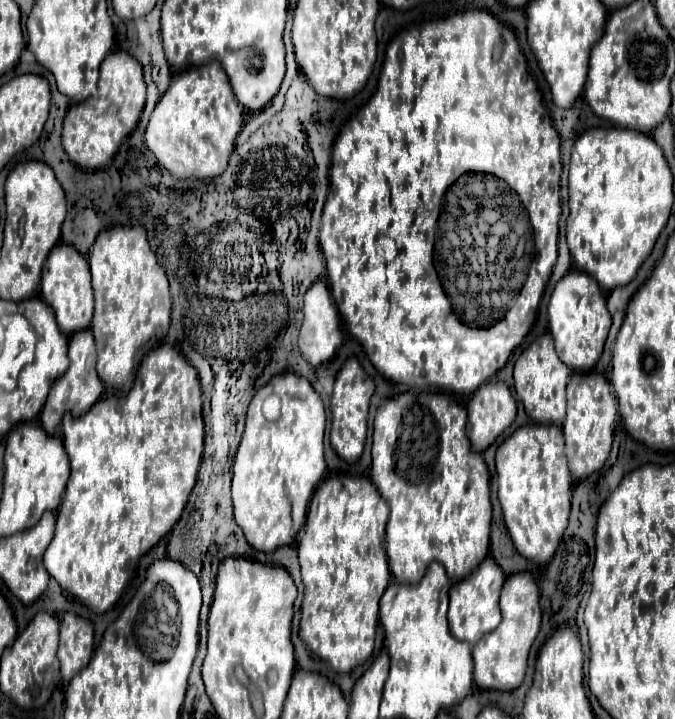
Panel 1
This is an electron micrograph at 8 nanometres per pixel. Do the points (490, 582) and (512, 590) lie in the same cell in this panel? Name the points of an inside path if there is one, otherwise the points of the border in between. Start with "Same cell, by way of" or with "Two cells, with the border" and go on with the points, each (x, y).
Two cells, with the border (473, 645), (476, 645), (487, 633), (492, 632), (500, 624), (501, 612), (498, 608), (498, 600), (507, 577)

